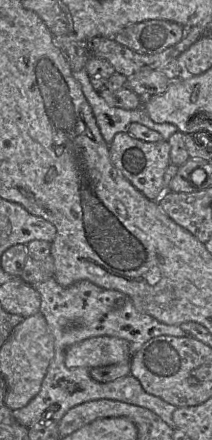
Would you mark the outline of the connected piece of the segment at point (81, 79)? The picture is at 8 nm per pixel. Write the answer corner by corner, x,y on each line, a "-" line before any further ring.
86,69
72,72
74,79
79,83
85,98
87,99
96,123
100,129
104,141
110,145
114,136
119,132
127,132
131,123
139,123
161,134
164,141
168,141
178,128
170,123
155,123
142,108
125,110
109,105
99,93
94,90
90,82
90,76

